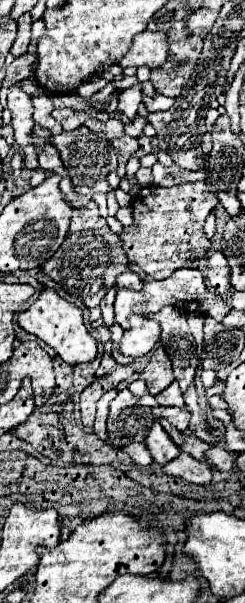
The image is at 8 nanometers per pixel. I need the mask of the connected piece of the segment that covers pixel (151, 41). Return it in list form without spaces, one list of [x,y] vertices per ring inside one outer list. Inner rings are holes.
[[[144,30],[140,32],[134,42],[132,48],[126,52],[126,56],[118,62],[122,68],[128,66],[148,66],[148,68],[158,68],[166,62],[168,56],[168,36],[166,32],[152,32],[152,30]]]

